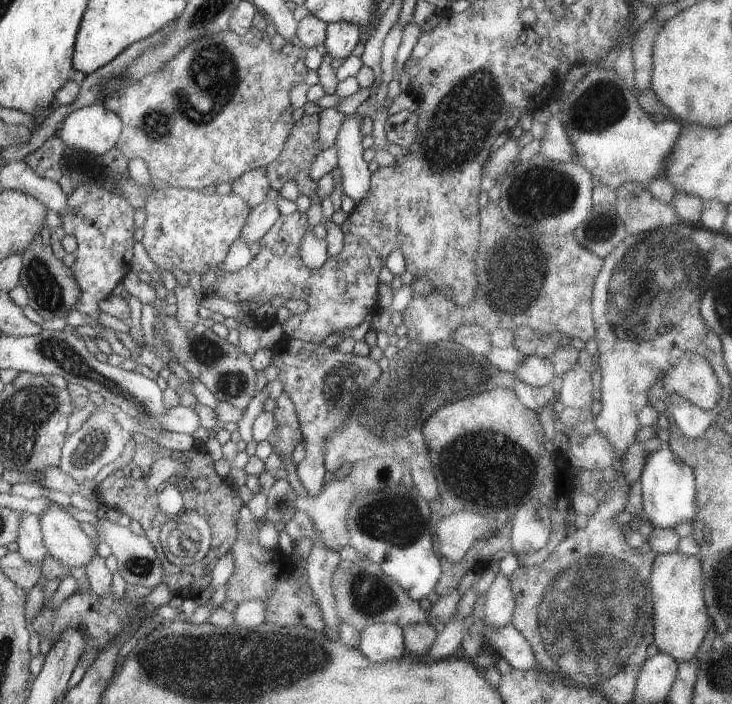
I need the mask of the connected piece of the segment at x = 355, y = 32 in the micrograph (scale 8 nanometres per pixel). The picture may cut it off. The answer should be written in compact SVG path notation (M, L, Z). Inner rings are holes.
M345 21L328 23L322 50L325 50L332 59L346 60L356 48L358 40L360 40L360 25Z

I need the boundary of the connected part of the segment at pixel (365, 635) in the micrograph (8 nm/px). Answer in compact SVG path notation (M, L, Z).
M395 623L373 624L362 631L361 636L358 649L373 663L400 659L408 654L404 639L404 626L402 625Z

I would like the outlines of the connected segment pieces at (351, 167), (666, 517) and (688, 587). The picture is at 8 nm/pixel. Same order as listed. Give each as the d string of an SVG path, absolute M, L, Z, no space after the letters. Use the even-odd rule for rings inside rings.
M354 111L346 115L335 141L338 149L338 167L342 173L344 195L352 197L356 205L370 191L371 172L363 158L363 135L361 125L365 116L358 116Z
M668 444L654 452L647 452L646 467L641 475L644 510L643 516L654 527L675 529L676 526L697 519L696 473L692 466L682 461Z
M682 553L658 555L650 588L654 594L654 644L662 653L668 653L679 663L696 658L708 630L710 616L702 596L702 566L696 557Z

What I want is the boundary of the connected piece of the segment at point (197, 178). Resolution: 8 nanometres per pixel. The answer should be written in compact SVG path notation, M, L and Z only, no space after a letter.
M254 27L244 35L228 28L205 35L179 51L164 69L103 98L100 103L124 122L117 148L129 160L141 158L148 165L155 189L182 187L201 191L211 185L232 184L246 172L269 167L279 158L294 126L290 88L303 83L309 70L305 66L305 50L300 45L288 43L281 52L275 52L270 40L266 31Z

